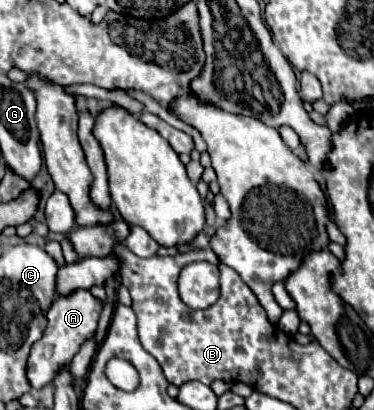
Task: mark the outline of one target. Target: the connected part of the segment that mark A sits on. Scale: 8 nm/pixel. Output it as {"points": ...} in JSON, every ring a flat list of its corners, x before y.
{"points":[[77,290,73,296,57,298,47,310,47,328,43,336,33,344,31,356,27,362,27,378,33,390,41,390,51,384,61,368,71,364,71,358,79,352,81,344,89,340,97,330,97,320,103,310,103,302,97,300,89,290]]}

